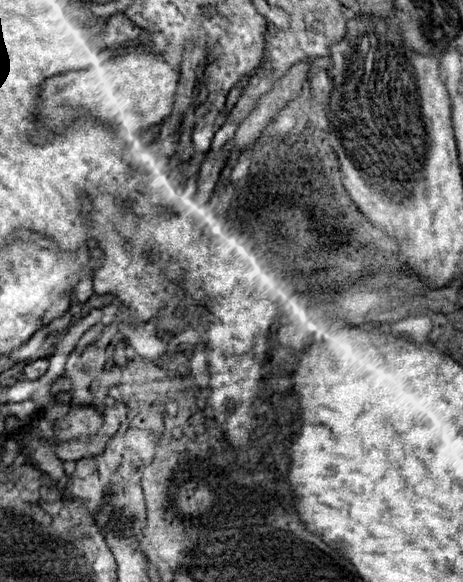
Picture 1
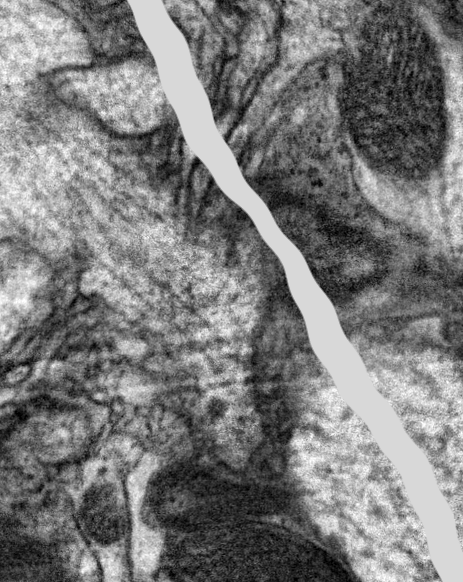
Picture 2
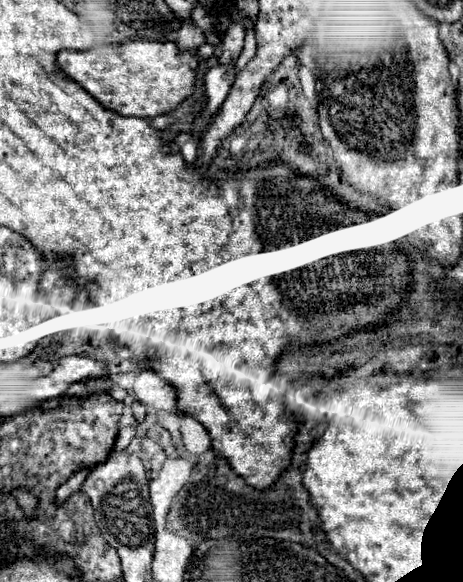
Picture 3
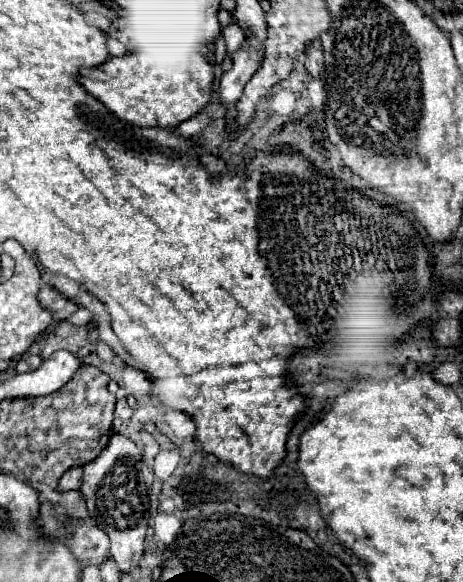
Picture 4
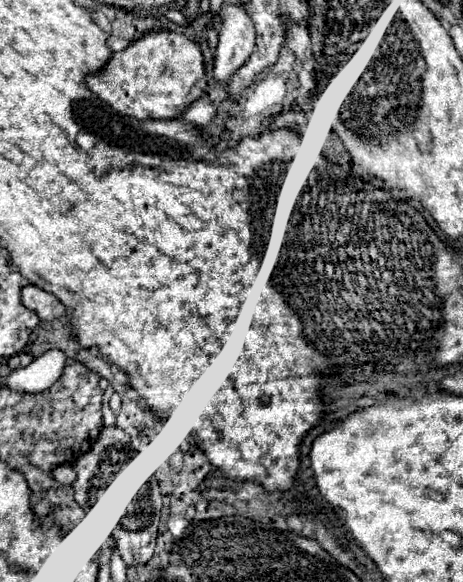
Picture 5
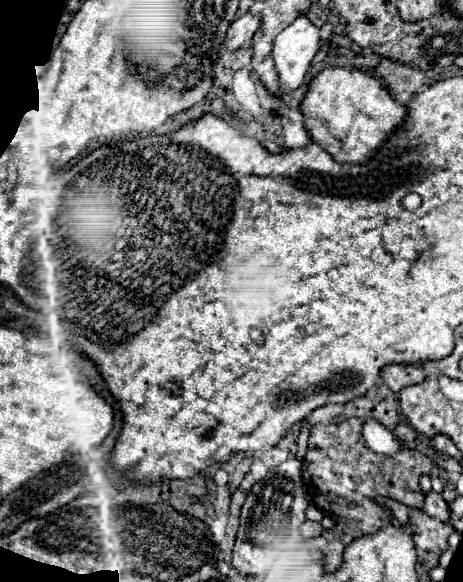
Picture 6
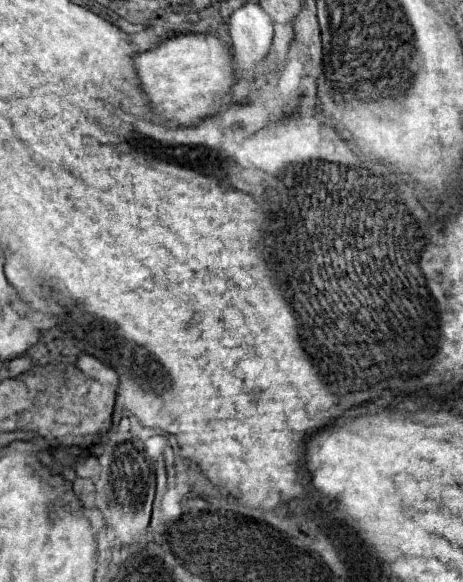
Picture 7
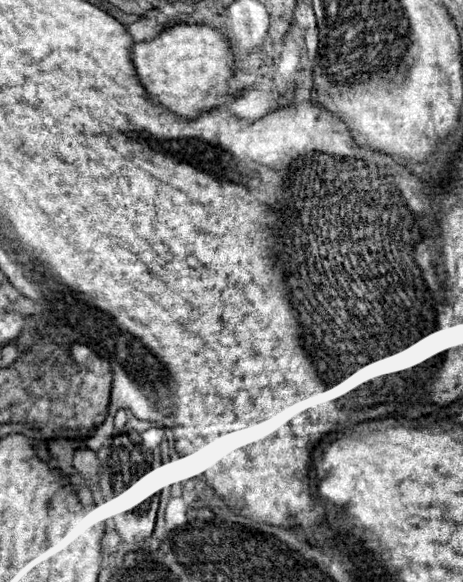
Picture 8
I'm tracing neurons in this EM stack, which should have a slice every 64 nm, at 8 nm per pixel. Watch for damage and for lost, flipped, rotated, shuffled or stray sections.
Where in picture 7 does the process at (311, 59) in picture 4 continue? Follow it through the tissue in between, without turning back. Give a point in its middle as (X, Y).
(308, 30)

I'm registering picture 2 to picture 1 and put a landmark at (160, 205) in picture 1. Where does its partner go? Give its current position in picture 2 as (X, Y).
(144, 208)

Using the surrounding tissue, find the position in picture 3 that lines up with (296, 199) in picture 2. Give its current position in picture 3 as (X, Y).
(280, 191)

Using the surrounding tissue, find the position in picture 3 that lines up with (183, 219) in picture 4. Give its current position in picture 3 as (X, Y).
(172, 201)

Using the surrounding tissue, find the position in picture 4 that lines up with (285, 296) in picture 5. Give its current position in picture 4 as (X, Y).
(281, 294)

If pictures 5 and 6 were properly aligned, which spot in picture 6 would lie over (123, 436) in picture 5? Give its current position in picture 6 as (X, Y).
(277, 471)

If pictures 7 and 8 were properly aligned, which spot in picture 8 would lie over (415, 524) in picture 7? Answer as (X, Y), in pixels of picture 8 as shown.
(419, 531)

